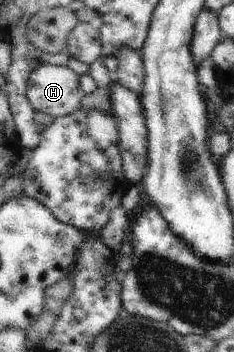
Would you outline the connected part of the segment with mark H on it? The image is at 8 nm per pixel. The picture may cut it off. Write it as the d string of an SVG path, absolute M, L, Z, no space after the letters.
M40 64L37 69L29 73L27 81L27 99L33 105L36 112L43 112L52 115L54 118L63 117L82 107L81 101L86 93L81 89L80 75L77 75L67 66L56 66L50 64Z

